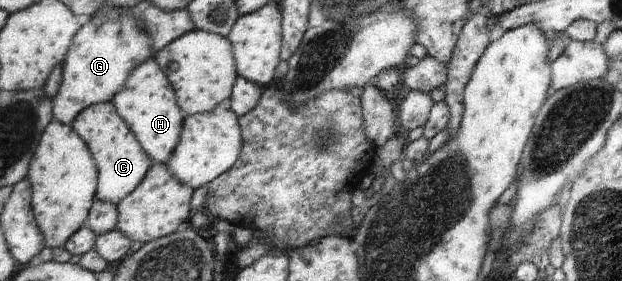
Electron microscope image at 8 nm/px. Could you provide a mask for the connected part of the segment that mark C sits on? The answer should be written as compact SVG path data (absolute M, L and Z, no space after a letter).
M114 102L101 103L87 107L77 115L72 126L75 131L88 143L89 149L96 159L100 174L96 199L118 204L129 197L141 185L145 176L155 162L137 139L132 128L120 116Z

